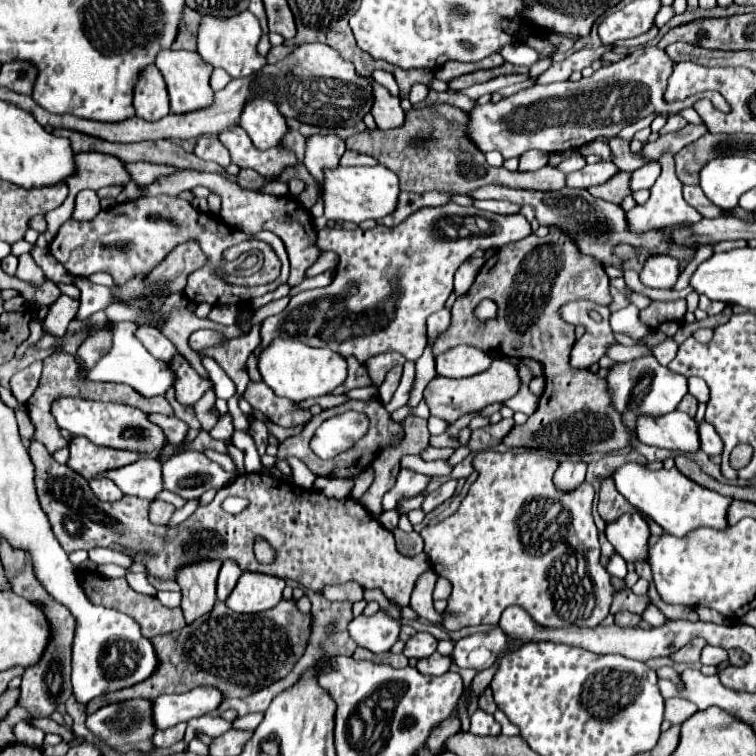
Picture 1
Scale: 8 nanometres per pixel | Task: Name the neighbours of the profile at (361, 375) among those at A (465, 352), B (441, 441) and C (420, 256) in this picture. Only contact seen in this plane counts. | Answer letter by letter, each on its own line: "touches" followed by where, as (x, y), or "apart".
A: apart
B: apart
C: touches (355, 359)

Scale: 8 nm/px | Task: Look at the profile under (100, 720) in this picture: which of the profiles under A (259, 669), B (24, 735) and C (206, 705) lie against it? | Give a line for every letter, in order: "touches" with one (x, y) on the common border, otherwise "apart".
A: touches (119, 701)
B: apart
C: touches (151, 715)

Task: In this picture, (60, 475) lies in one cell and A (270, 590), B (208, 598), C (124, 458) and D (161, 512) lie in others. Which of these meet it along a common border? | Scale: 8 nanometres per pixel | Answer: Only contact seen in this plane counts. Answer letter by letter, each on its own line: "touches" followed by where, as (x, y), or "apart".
A: touches (265, 573)
B: touches (195, 562)
C: touches (77, 472)
D: touches (152, 521)

